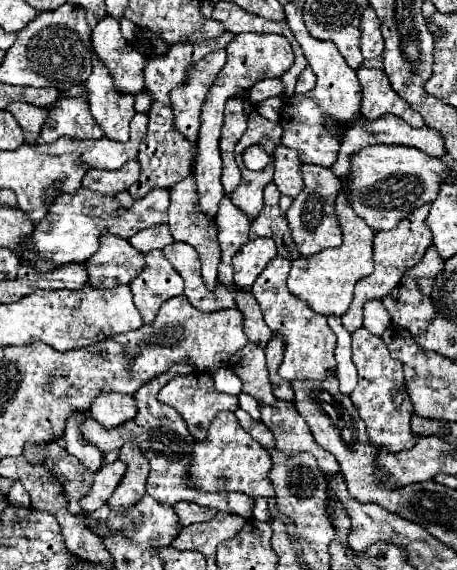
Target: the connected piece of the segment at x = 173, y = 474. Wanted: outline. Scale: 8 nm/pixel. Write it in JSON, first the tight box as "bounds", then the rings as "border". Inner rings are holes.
{"bounds":[83,362,253,518],"border":[[[191,362],[171,364],[167,372],[151,378],[149,382],[145,382],[135,392],[137,408],[139,408],[135,418],[131,418],[129,422],[125,422],[125,424],[121,424],[113,430],[105,430],[105,428],[97,426],[97,422],[93,422],[93,418],[89,418],[83,426],[85,440],[91,442],[93,446],[97,446],[101,452],[119,450],[125,444],[125,440],[139,446],[139,450],[145,454],[145,458],[151,464],[151,472],[149,472],[149,478],[147,478],[147,494],[153,496],[157,502],[173,506],[181,500],[189,500],[189,502],[195,502],[195,504],[201,504],[201,506],[211,506],[211,508],[217,508],[217,510],[223,510],[223,512],[229,512],[229,514],[239,514],[243,518],[249,518],[251,508],[253,508],[253,498],[243,496],[241,492],[225,492],[225,490],[217,492],[217,494],[197,492],[197,490],[191,490],[189,482],[185,480],[185,472],[187,472],[187,466],[189,466],[189,452],[193,450],[195,442],[193,442],[193,436],[187,430],[185,420],[179,416],[179,412],[173,406],[159,402],[157,394],[171,378],[187,376],[187,374],[193,374],[193,372],[195,372],[195,366]]]}

